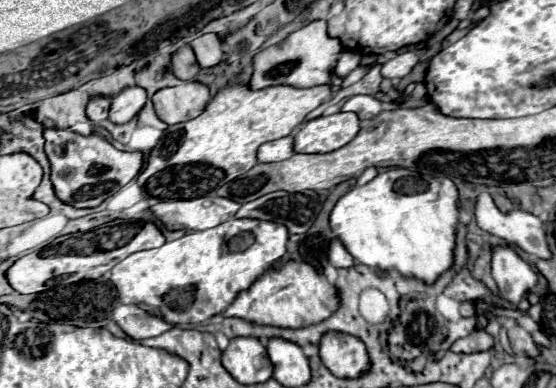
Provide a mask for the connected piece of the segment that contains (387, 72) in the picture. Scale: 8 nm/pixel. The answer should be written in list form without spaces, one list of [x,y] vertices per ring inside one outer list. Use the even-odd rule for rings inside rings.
[[[402,52],[382,66],[382,78],[404,78],[418,62],[416,52]]]

